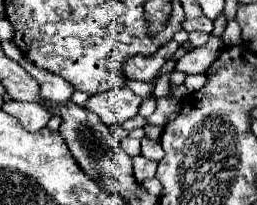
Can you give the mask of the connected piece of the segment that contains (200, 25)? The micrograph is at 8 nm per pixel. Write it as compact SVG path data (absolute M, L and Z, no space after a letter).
M200 16L198 20L184 20L183 29L190 33L193 31L202 31L210 34L213 30L213 22L206 16Z

